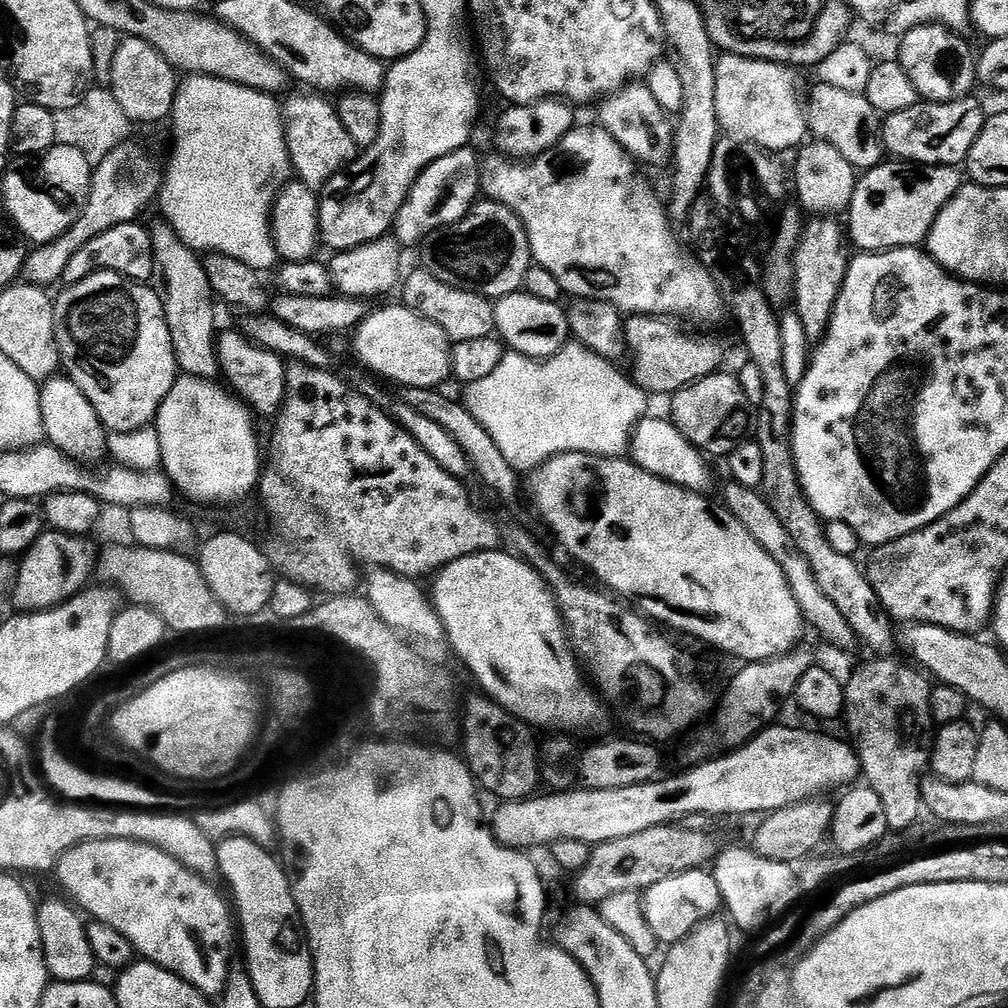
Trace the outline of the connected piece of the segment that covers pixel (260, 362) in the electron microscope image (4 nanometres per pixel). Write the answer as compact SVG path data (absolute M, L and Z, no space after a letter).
M221 331L216 337L216 363L222 376L224 372L225 378L229 380L227 383L231 391L243 400L257 417L272 418L279 413L284 404L285 380L288 373L281 357L255 344L243 331Z

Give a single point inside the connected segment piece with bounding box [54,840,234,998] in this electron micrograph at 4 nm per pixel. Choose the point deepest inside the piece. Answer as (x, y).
(175, 919)

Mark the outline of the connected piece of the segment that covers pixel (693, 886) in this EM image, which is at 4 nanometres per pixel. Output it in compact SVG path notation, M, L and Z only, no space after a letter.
M702 868L679 872L677 876L671 876L650 886L643 893L642 899L646 922L650 922L650 930L654 930L657 941L664 946L677 944L705 920L713 919L719 913L716 911L721 911L722 908L715 875Z

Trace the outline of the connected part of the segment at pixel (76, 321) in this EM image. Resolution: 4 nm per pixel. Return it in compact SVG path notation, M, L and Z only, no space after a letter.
M96 272L63 290L54 300L56 341L63 371L86 394L108 432L133 432L149 427L178 375L170 326L166 326L166 314L156 289L144 282L127 280L117 272Z

